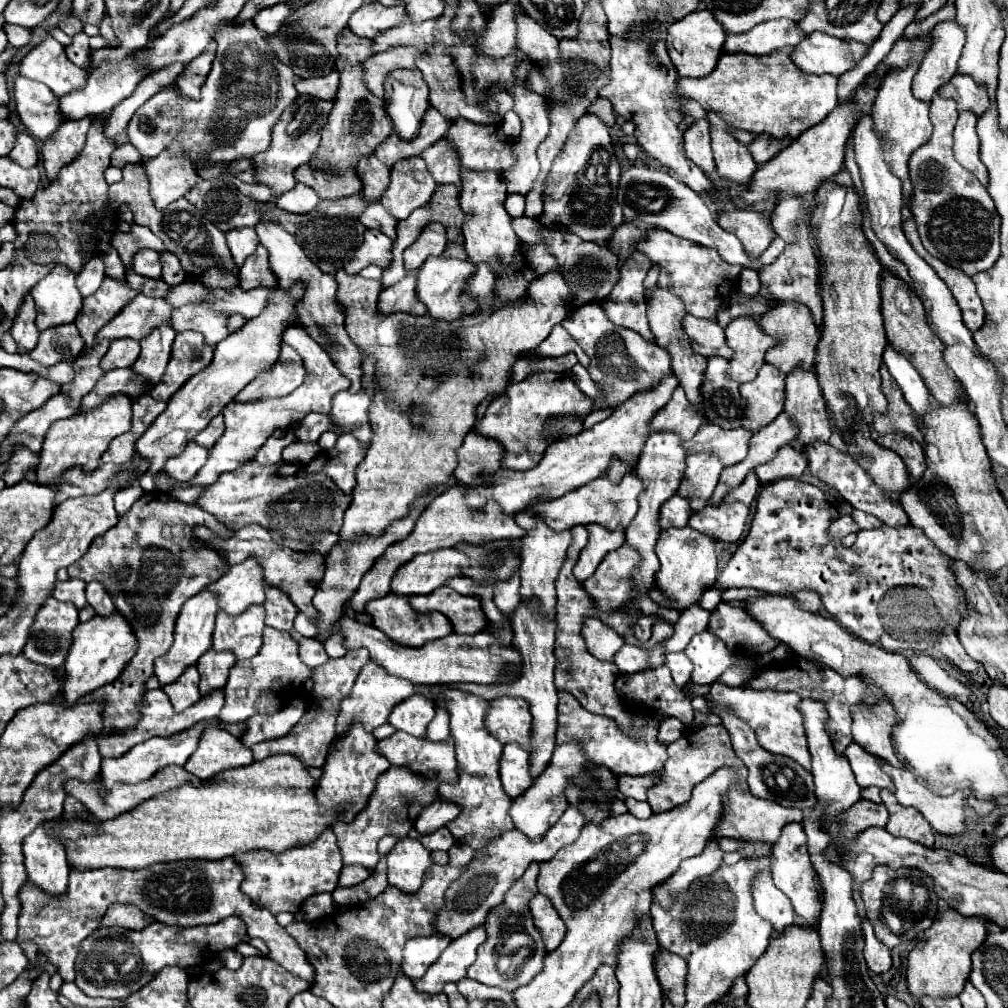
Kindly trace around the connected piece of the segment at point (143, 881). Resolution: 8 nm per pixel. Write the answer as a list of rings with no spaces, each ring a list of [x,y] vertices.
[[[227,857],[227,859],[219,859],[219,861],[175,861],[175,863],[155,863],[149,865],[145,869],[113,869],[113,867],[103,867],[103,869],[91,869],[91,871],[77,871],[71,869],[69,875],[69,887],[67,887],[67,895],[59,897],[59,901],[55,897],[47,897],[43,891],[35,891],[35,887],[29,887],[29,883],[21,889],[19,897],[21,897],[21,915],[19,915],[19,935],[17,935],[17,943],[25,945],[25,953],[27,959],[31,963],[37,961],[39,955],[43,955],[49,963],[59,967],[59,975],[63,977],[63,981],[73,981],[75,979],[75,959],[79,955],[79,947],[81,941],[91,935],[91,931],[95,931],[103,919],[105,909],[111,903],[129,903],[139,907],[143,913],[151,915],[155,921],[159,923],[167,923],[167,925],[175,925],[175,927],[197,927],[197,925],[211,925],[211,923],[219,923],[221,919],[229,917],[229,915],[237,915],[247,923],[247,933],[251,937],[259,937],[267,943],[269,947],[269,957],[273,961],[277,961],[281,967],[285,967],[289,973],[293,973],[299,979],[305,979],[309,983],[313,983],[315,979],[315,969],[309,963],[305,951],[297,945],[297,941],[275,921],[275,917],[261,907],[253,905],[251,899],[247,899],[245,893],[241,893],[239,885],[243,881],[243,871],[239,869],[239,865]]]

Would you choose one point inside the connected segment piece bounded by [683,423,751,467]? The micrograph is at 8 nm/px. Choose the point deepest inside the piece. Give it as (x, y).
(731, 446)

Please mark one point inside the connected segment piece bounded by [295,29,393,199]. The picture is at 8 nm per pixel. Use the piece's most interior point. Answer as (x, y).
(358, 122)

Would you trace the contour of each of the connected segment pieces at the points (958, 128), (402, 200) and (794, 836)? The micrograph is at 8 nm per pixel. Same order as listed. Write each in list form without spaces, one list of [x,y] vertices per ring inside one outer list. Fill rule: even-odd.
[[[963,111],[959,115],[959,121],[955,125],[955,157],[957,161],[969,169],[971,173],[975,173],[975,177],[983,183],[983,187],[987,187],[987,167],[983,167],[981,159],[979,159],[979,137],[975,131],[977,125],[977,117],[971,111]]]
[[[409,157],[395,163],[391,183],[381,197],[381,205],[397,219],[407,219],[413,209],[425,205],[437,183],[431,179],[421,157]]]
[[[787,823],[787,827],[783,827],[781,837],[773,845],[771,859],[773,859],[771,873],[773,873],[775,885],[791,899],[795,913],[805,919],[809,925],[817,927],[823,903],[822,887],[809,861],[807,839],[805,839],[805,831],[801,823]]]

